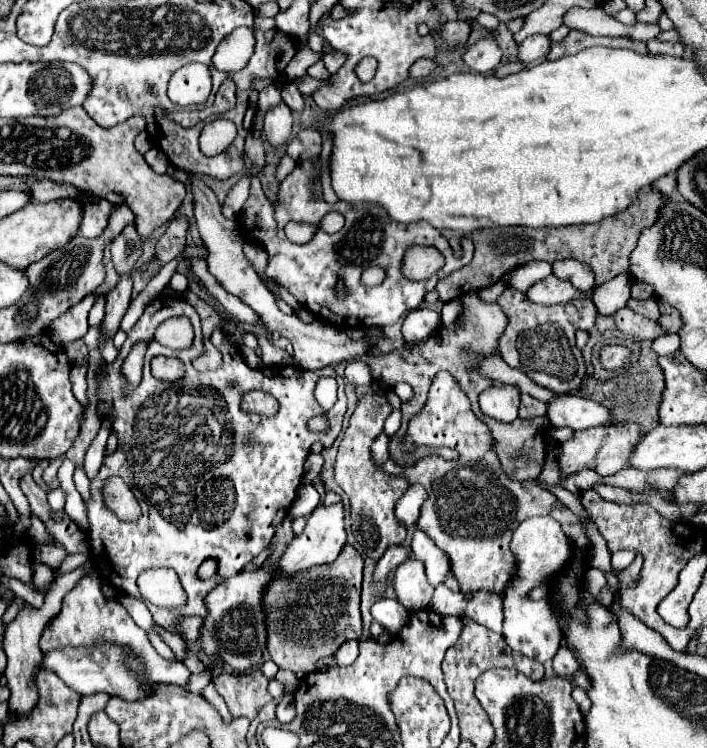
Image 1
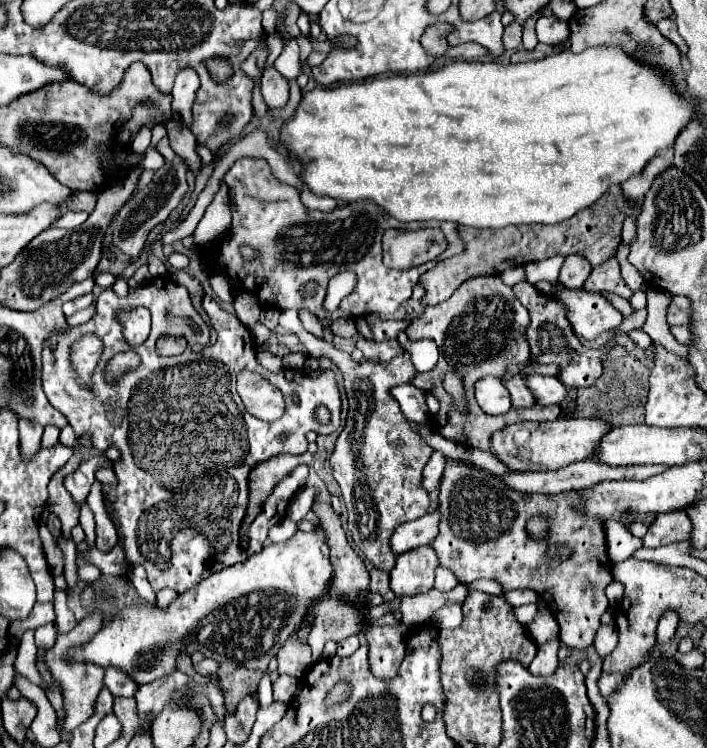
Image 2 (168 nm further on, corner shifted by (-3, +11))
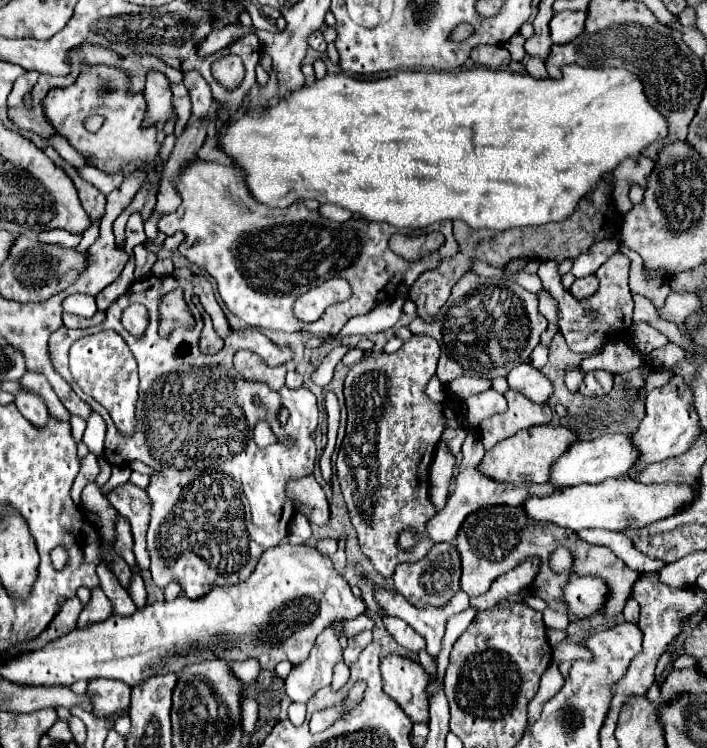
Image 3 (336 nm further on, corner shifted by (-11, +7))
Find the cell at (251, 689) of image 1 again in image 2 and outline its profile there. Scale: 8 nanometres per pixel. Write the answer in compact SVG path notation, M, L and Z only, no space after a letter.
M287 674L280 675L273 683L274 699L290 704L299 694L299 686L301 686L301 680L298 678Z

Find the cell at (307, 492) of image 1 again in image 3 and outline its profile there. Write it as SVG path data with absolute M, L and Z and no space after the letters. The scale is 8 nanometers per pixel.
M295 514L291 524L289 524L289 542L293 544L293 534L295 534L295 544L307 544L311 538L311 524L303 514Z

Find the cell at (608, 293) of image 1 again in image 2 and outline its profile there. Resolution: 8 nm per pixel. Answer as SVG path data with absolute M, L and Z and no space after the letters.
M627 217L623 224L621 238L623 243L631 244L636 235L636 219L633 217Z

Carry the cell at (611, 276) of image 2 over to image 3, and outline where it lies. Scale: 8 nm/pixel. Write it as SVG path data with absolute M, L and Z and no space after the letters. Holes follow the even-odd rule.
M621 252L613 254L597 270L597 278L601 282L597 294L591 296L591 300L575 300L571 296L571 292L565 290L563 284L561 284L561 276L558 272L559 264L554 260L541 262L537 274L539 274L547 294L557 302L559 330L565 336L565 340L567 340L567 344L573 352L583 352L583 354L597 352L605 346L607 340L611 340L613 336L619 336L619 334L627 334L629 328L633 326L633 298L631 298L631 292L629 292L629 286L627 286L629 266L631 266L631 260L625 254L621 254ZM589 312L595 312L595 316L591 318Z

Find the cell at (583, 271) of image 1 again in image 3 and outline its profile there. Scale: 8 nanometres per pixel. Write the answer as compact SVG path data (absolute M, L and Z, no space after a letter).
M591 274L591 276L585 276L585 278L577 278L577 280L573 282L573 286L569 288L569 292L571 292L577 300L585 300L585 298L593 296L593 294L597 292L597 288L599 288L599 280L597 280L595 274Z

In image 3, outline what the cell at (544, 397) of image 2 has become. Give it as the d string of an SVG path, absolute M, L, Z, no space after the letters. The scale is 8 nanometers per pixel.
M527 362L515 366L505 376L505 380L511 390L525 394L529 400L533 400L537 404L545 404L549 400L549 396L553 394L553 384L549 382L549 378L543 376L539 370L535 370Z

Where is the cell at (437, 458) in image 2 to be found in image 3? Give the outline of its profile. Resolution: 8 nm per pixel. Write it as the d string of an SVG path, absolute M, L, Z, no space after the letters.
M455 428L455 430L445 430L445 432L443 432L443 438L447 440L449 450L451 450L453 454L461 452L461 446L463 446L465 436L467 436L467 432L465 432L463 428Z

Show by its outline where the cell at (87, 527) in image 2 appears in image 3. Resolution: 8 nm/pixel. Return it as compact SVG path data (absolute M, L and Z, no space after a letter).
M95 588L93 596L91 596L91 602L83 608L76 627L87 628L89 624L99 622L99 620L105 620L105 618L109 618L111 614L113 614L113 606L111 606L109 598L105 596L105 592L103 592L101 588Z

